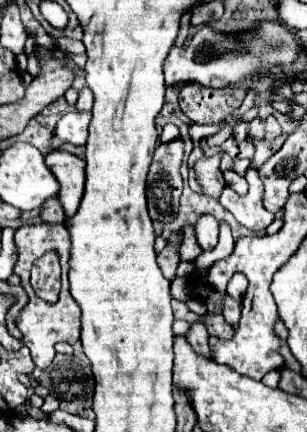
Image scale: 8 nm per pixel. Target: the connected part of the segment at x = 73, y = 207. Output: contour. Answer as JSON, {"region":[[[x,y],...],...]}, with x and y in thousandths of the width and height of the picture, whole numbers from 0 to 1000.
{"region":[[[173,347],[147,361],[147,380],[192,421],[192,463],[212,500],[251,495],[277,435],[277,375],[225,352]]]}

